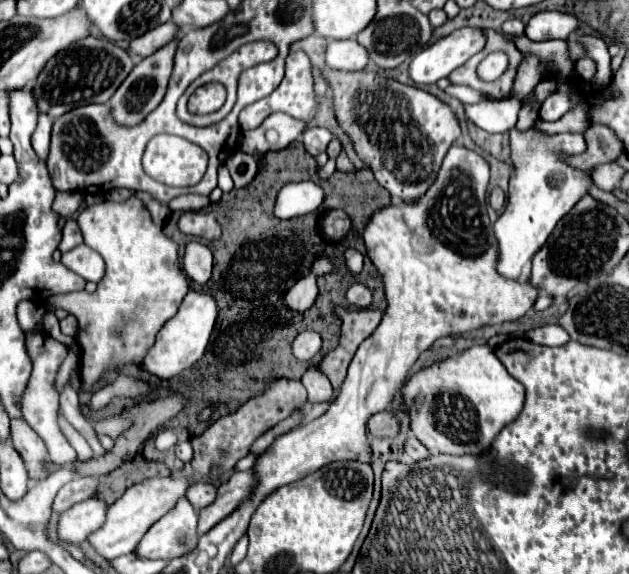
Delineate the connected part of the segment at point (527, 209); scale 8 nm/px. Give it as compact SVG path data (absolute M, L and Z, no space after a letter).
M536 127L520 133L510 129L510 151L514 173L508 187L508 203L504 213L494 223L494 233L498 239L498 273L508 279L518 279L522 267L532 259L532 255L546 243L548 235L556 223L584 197L594 185L592 169L580 171L568 165L562 155L582 155L586 151L584 135L578 133L556 133L546 135Z

